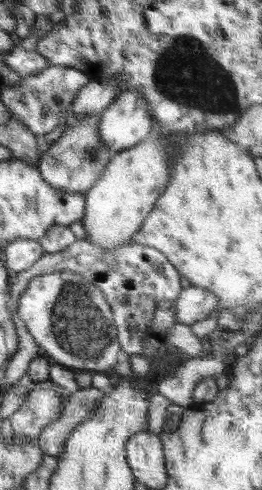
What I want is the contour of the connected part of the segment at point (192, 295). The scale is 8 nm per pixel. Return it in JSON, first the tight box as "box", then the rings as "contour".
{"box":[175,286,218,328],"contour":[[[195,286],[183,288],[175,302],[175,316],[180,323],[196,328],[199,322],[212,319],[218,304],[215,294],[209,290]]]}

